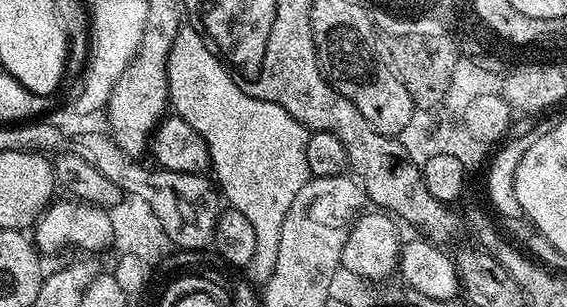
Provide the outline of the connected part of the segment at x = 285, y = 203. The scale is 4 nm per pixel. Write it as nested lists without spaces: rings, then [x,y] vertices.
[[[189,27],[180,29],[177,37],[173,39],[173,45],[169,51],[167,59],[167,96],[170,108],[182,121],[189,123],[189,127],[193,127],[193,131],[197,131],[197,135],[201,135],[201,139],[205,139],[207,150],[211,156],[210,168],[215,169],[213,177],[225,198],[226,204],[230,208],[241,211],[241,215],[245,215],[245,219],[249,219],[249,223],[253,223],[253,231],[257,235],[257,248],[253,251],[253,259],[249,259],[249,263],[245,267],[245,273],[256,286],[266,285],[268,279],[273,275],[273,267],[277,267],[277,249],[281,247],[281,223],[285,223],[285,215],[289,211],[289,207],[293,207],[293,199],[297,199],[297,191],[301,191],[301,187],[305,187],[305,183],[312,178],[309,171],[309,162],[305,159],[305,147],[309,136],[307,126],[295,119],[289,111],[285,111],[285,107],[281,107],[272,101],[257,99],[253,95],[247,95],[245,91],[241,91],[241,87],[237,87],[237,83],[233,83],[233,79],[227,74],[227,68],[219,62],[215,52],[203,42],[201,35],[197,35],[197,31],[193,31]]]

